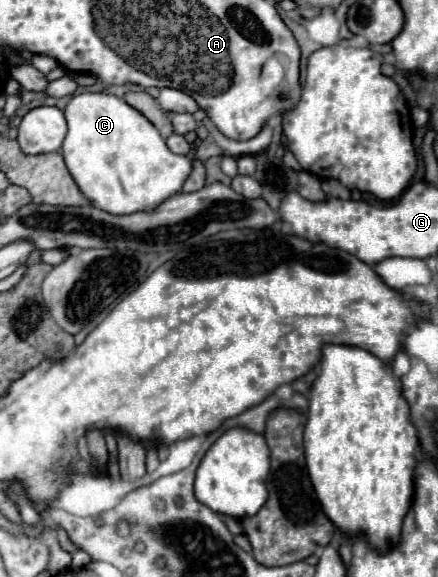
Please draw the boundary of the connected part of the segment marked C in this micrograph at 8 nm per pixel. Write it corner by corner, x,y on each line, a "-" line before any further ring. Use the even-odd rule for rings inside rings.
107,92
75,94
65,108
65,118
69,124
69,132
63,140
61,154
81,192
101,210
109,210
111,214
133,214
137,210
153,210
153,206
177,194
187,176
191,174
193,166
189,158
173,154
161,138
159,130
139,110
129,106
119,96

